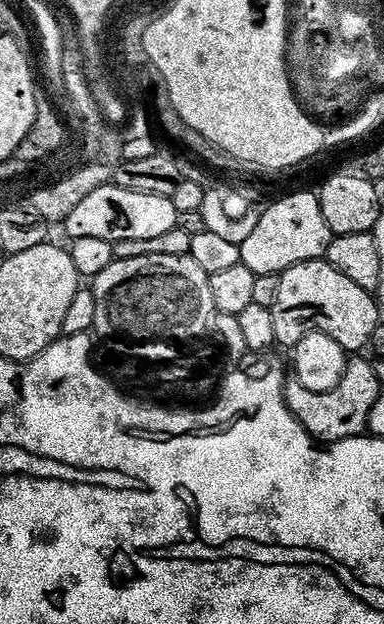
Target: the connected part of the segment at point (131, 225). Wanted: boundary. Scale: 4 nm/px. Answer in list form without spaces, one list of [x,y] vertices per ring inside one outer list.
[[[106,183],[95,187],[95,191],[90,191],[76,205],[64,219],[63,228],[69,239],[88,235],[120,243],[135,239],[155,239],[155,235],[163,235],[163,231],[178,228],[177,220],[179,214],[172,196],[144,193],[116,183]]]

